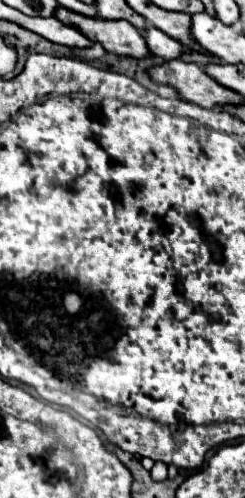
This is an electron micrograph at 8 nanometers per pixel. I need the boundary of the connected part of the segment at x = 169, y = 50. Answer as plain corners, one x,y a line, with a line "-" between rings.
148,26
144,38
146,38
146,42
148,42
148,48
150,48
156,56
160,56
162,60
178,60
178,58
186,52
186,48
184,48
180,42
172,40
170,36
166,36
164,32
160,32
160,30
154,28
154,26

